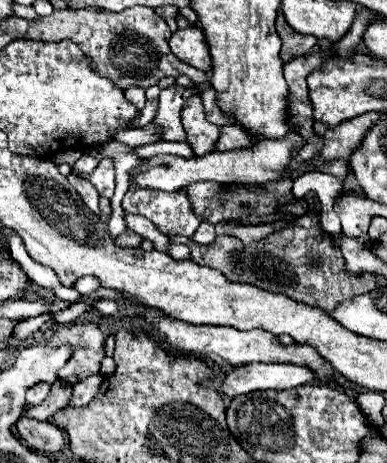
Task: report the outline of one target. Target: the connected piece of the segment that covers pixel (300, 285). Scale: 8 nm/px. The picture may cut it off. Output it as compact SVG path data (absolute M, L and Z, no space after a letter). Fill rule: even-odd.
M298 225L286 227L252 245L242 245L240 239L222 235L210 245L190 243L190 251L192 251L194 263L218 269L230 281L258 285L260 289L266 289L272 293L284 293L294 301L320 307L326 313L332 313L332 309L336 309L340 301L346 301L348 297L354 297L356 293L368 293L368 291L362 291L362 285L356 287L356 281L360 281L360 275L354 277L344 271L344 257L340 249L334 247L332 237L324 233L318 225L310 229L304 229ZM312 257L320 259L322 263L320 269L310 269Z

